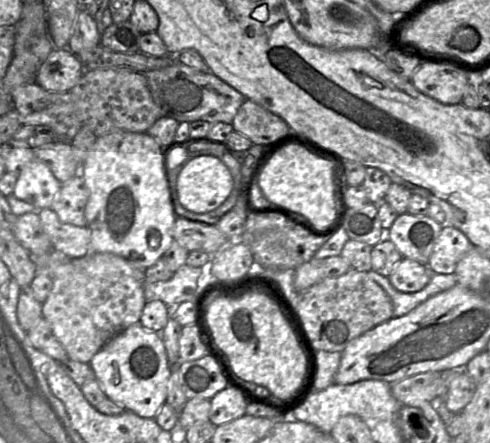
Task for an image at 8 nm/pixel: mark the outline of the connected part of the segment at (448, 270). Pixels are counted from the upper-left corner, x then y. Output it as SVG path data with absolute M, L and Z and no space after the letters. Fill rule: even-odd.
M445 226L435 243L427 267L431 273L452 274L458 261L474 247L454 226Z

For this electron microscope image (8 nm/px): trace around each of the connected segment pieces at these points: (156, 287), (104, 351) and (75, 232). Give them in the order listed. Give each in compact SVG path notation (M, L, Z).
M182 265L167 281L146 282L144 275L144 296L146 302L161 300L166 304L180 304L197 301L197 281L202 267Z
M133 324L113 337L89 362L106 397L143 418L155 418L166 403L168 379L172 373L160 333Z
M43 208L37 212L54 249L69 258L83 257L91 252L89 228L62 222L51 208Z

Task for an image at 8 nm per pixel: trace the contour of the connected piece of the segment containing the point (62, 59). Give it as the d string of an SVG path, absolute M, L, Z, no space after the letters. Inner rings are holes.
M56 48L43 62L36 82L49 92L70 92L84 74L79 58L67 48Z

